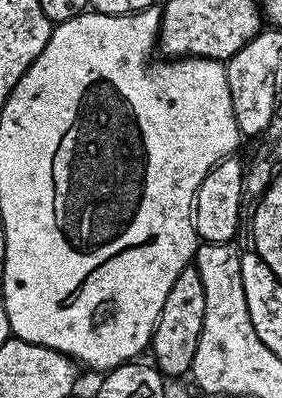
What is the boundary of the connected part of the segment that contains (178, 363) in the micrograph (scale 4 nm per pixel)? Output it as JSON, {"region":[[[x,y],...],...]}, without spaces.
{"region":[[[185,267],[172,281],[168,297],[164,297],[164,309],[160,309],[158,324],[154,327],[154,338],[150,340],[149,350],[154,351],[153,366],[163,376],[186,375],[196,357],[196,345],[200,345],[200,333],[204,329],[204,281],[200,281],[198,268]]]}

